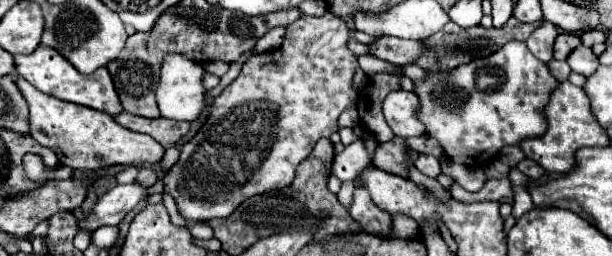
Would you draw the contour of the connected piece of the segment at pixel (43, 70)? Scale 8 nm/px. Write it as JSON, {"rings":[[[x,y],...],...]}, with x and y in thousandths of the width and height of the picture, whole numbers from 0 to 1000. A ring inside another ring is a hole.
{"rings":[[[65,172],[52,211],[26,219],[26,273],[52,336],[59,336],[62,352],[69,352],[75,367],[85,367],[85,375],[92,375],[98,391],[134,406],[134,414],[147,414],[147,422],[176,438],[180,453],[190,453],[193,438],[199,438],[193,367],[186,352],[183,305],[180,305],[173,266],[160,266],[147,297],[144,289],[131,289],[127,273],[121,273],[121,258],[114,258],[114,242],[108,242],[108,227],[101,227],[101,211],[95,211],[92,195],[82,195],[82,180],[69,180]]]}

